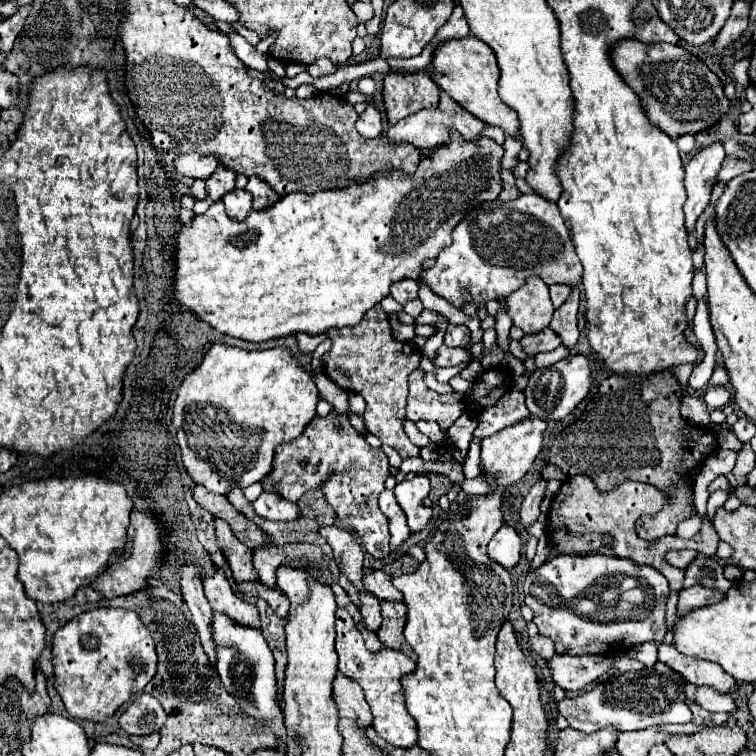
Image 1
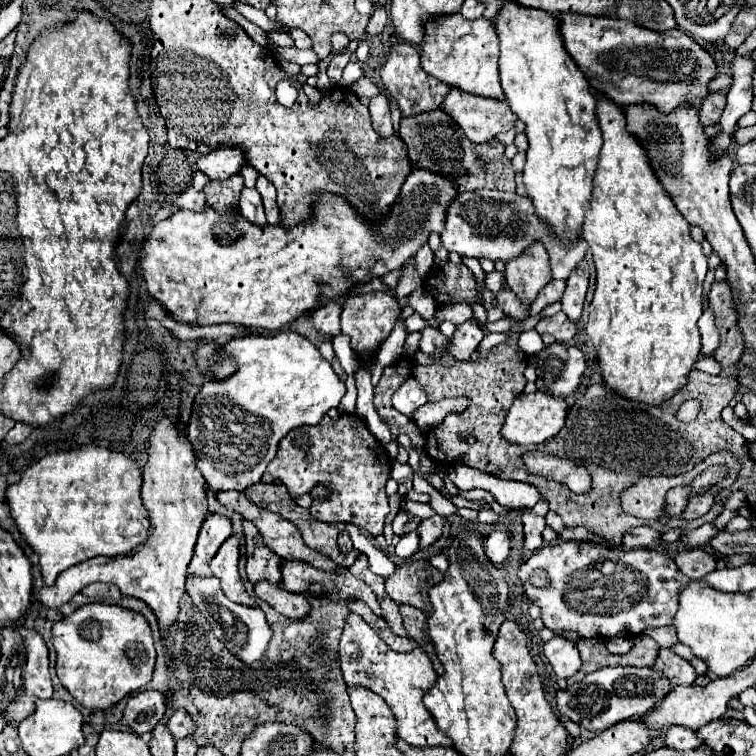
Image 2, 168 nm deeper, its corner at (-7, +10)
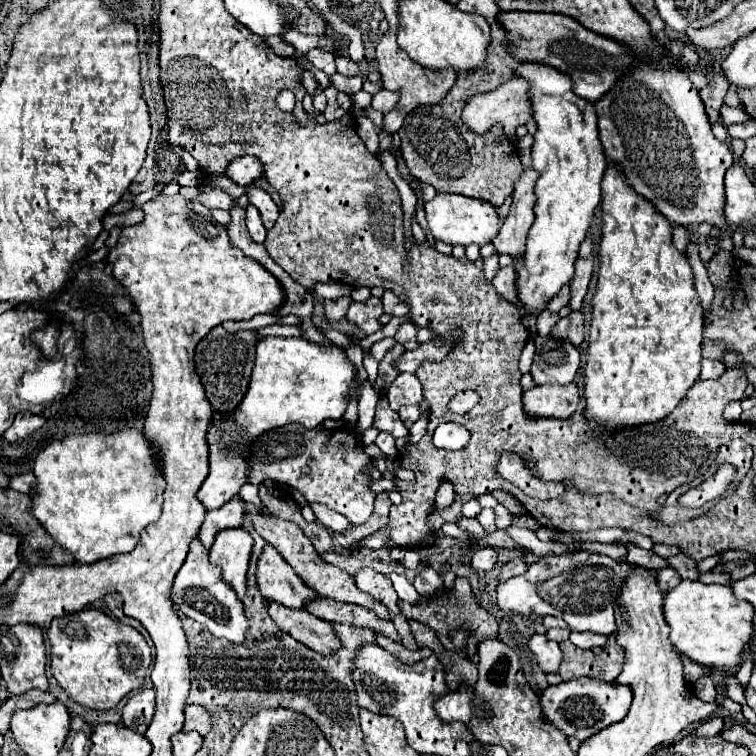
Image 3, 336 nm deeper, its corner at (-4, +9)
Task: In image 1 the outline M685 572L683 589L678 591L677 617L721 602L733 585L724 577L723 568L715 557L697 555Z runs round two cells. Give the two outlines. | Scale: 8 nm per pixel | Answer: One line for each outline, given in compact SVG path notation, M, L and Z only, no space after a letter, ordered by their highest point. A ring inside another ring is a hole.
M697 555L685 569L683 589L695 585L704 585L710 589L718 589L722 592L730 590L733 585L724 577L723 568L718 564L715 557Z
M695 585L691 588L678 591L677 617L704 606L710 606L721 602L727 595L727 591L710 589L704 585Z

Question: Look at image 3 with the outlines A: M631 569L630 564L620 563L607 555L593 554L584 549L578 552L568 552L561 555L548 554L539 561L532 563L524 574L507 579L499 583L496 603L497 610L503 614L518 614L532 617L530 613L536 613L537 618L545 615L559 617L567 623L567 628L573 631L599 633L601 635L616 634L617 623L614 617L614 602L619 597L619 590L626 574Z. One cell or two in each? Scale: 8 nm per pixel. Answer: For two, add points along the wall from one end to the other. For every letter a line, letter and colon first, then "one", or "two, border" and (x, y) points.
A: one

